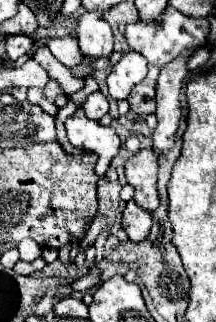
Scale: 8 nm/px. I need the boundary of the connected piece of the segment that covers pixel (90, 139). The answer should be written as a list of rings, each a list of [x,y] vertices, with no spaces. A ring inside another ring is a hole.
[[[78,108],[76,114],[66,120],[66,132],[72,146],[76,146],[78,150],[96,152],[98,176],[106,174],[112,158],[122,148],[122,140],[116,130],[112,126],[102,126],[98,120],[86,118],[82,108]]]

